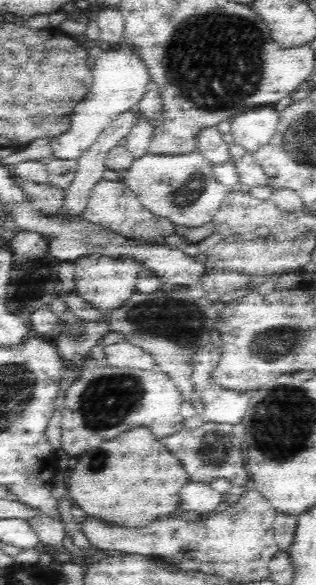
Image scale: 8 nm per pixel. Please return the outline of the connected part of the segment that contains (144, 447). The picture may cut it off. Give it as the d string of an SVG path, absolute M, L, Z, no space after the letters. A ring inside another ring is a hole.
M145 426L127 430L121 436L115 436L115 440L105 440L89 448L87 452L83 452L77 466L72 464L70 468L73 473L68 480L69 494L67 497L73 505L83 508L91 516L99 517L115 525L140 527L151 522L159 514L165 515L179 511L179 502L181 502L179 494L189 484L189 476L181 460L175 458L175 454L169 452L165 442L155 438L155 434Z

